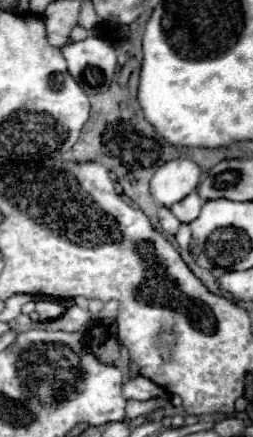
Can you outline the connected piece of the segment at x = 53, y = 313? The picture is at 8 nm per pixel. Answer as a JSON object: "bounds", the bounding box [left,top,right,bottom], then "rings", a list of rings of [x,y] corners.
{"bounds":[36,299,66,319],"rings":[[[40,299],[36,303],[36,313],[40,315],[40,319],[58,319],[62,313],[66,311],[66,307],[60,301],[52,301],[52,299]]]}

